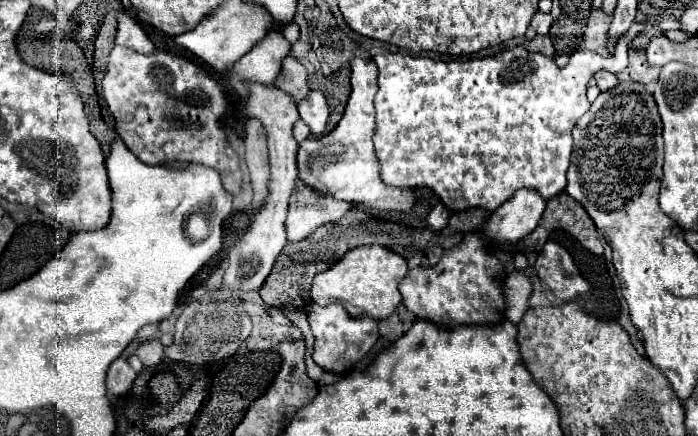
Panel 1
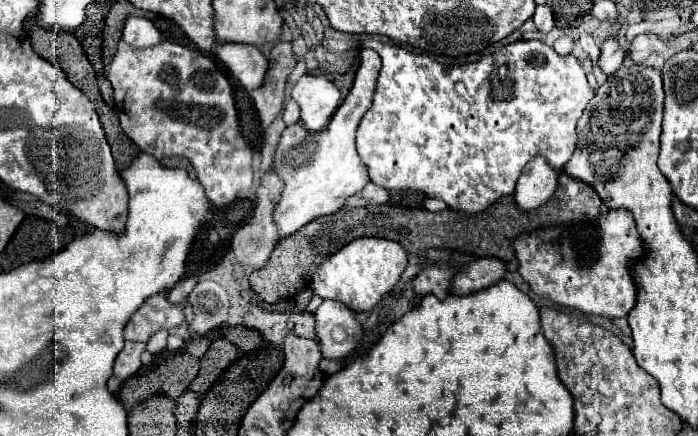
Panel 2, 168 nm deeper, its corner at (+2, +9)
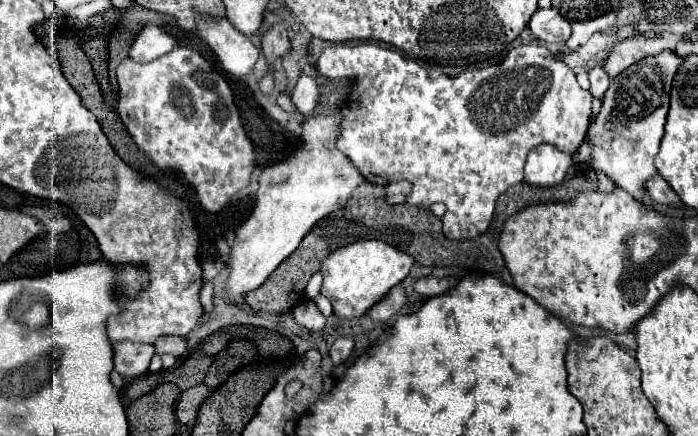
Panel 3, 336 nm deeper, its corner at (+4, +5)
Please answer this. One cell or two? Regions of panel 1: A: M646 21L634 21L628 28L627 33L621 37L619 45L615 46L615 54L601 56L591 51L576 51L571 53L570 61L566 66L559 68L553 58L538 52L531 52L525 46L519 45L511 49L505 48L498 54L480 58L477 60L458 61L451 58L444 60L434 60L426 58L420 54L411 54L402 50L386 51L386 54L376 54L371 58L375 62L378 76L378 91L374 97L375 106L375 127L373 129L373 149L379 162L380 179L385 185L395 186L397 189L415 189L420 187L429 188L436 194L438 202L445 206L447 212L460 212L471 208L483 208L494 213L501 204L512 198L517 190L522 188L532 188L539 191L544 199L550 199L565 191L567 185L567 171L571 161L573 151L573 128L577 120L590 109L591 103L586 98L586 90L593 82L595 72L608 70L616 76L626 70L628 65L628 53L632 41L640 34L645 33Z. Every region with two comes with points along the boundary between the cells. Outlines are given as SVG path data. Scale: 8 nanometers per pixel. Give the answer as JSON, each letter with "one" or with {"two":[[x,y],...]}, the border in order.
{"A":"one"}

